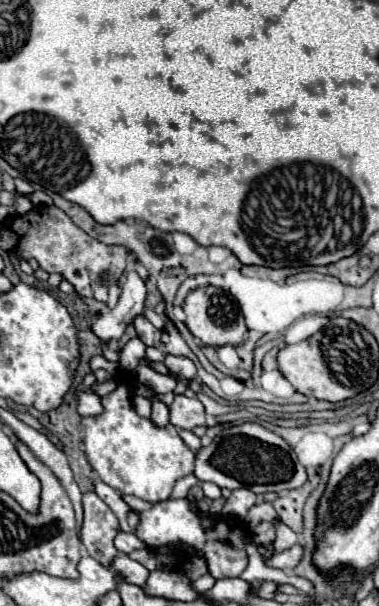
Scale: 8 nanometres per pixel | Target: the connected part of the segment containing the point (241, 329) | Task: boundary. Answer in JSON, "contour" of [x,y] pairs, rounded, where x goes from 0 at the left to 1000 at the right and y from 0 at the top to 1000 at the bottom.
{"contour":[[[538,472],[538,475],[517,475],[507,479],[485,502],[480,502],[485,515],[491,515],[491,538],[496,545],[533,561],[533,568],[544,571],[633,571],[644,564],[644,554],[654,548],[644,521],[633,518],[633,508],[623,505],[623,492],[612,492],[612,485],[602,485],[586,475],[570,472]]]}

